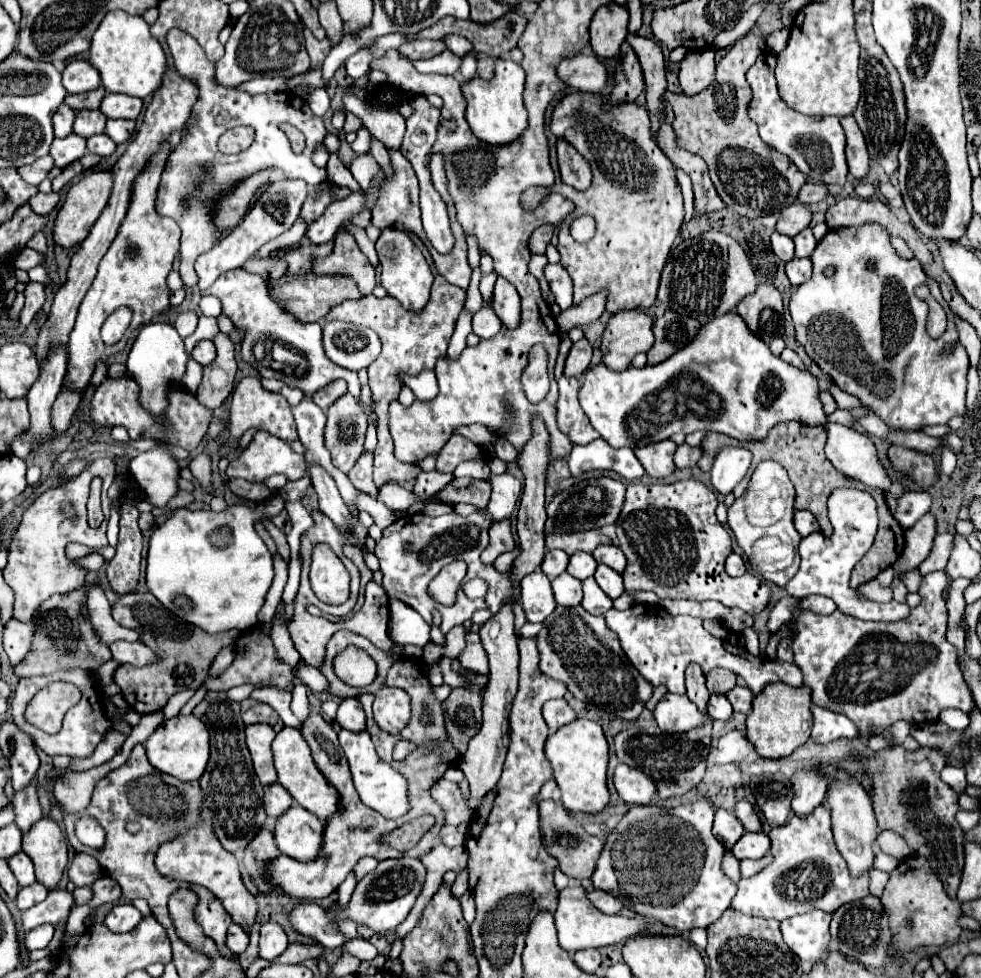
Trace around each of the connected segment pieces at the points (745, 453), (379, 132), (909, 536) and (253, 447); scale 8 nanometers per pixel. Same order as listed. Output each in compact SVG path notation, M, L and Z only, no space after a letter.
M725 447L717 453L711 469L711 481L715 491L727 495L745 477L751 465L751 451L743 447Z
M345 91L343 97L345 109L355 113L365 127L369 127L369 133L375 135L385 147L395 147L399 149L401 139L403 139L403 129L405 129L405 119L399 113L393 111L377 111L371 105L359 101L357 97L351 97L349 91Z
M925 513L913 527L905 531L905 549L901 557L893 563L893 571L897 579L901 579L907 571L917 569L931 553L933 539L937 535L937 519L933 513Z
M257 431L249 447L239 459L229 463L225 473L229 479L239 477L247 481L263 481L269 475L283 473L295 481L305 475L305 461L301 453L293 451L291 443L267 431Z

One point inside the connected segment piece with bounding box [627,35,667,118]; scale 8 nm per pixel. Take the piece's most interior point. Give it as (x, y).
(649, 53)

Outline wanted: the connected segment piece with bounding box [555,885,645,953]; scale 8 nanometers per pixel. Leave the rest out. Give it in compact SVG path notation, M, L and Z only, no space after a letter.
M565 887L559 891L559 905L555 911L555 925L559 931L559 945L569 951L581 951L581 949L591 949L591 947L605 947L613 945L619 941L627 941L627 937L635 937L637 933L643 931L645 917L635 915L635 917L625 917L625 915L605 915L595 905L587 899L587 891L579 887Z

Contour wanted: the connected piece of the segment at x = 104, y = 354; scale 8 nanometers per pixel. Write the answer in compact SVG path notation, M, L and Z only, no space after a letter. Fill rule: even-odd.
M163 143L161 151L151 157L151 161L147 161L147 167L145 171L135 179L135 189L133 189L133 195L131 195L131 209L123 221L123 225L119 227L119 233L115 237L115 241L111 243L111 247L107 249L107 253L103 255L101 263L99 263L99 271L97 271L97 277L91 285L91 289L87 291L81 307L79 307L79 315L77 315L77 321L75 321L75 327L69 335L69 367L67 367L67 375L63 379L63 387L67 389L75 389L75 391L83 391L91 377L93 377L93 371L95 371L95 365L99 361L107 361L111 355L119 353L125 349L125 343L129 339L129 331L135 331L139 327L143 327L145 323L149 323L153 317L157 317L159 313L163 313L167 307L169 307L169 287L167 287L167 275L173 267L173 259L179 251L179 237L181 237L181 231L177 227L175 221L167 219L167 217L161 217L155 213L155 195L157 195L157 187L159 187L159 177L161 177L161 171L163 171L163 165L169 157L169 145ZM121 305L129 305L133 309L133 323L129 325L129 331L127 335L117 343L117 345L105 345L99 337L99 331L101 331L101 325L103 321L109 317L109 313L113 313L117 307Z

